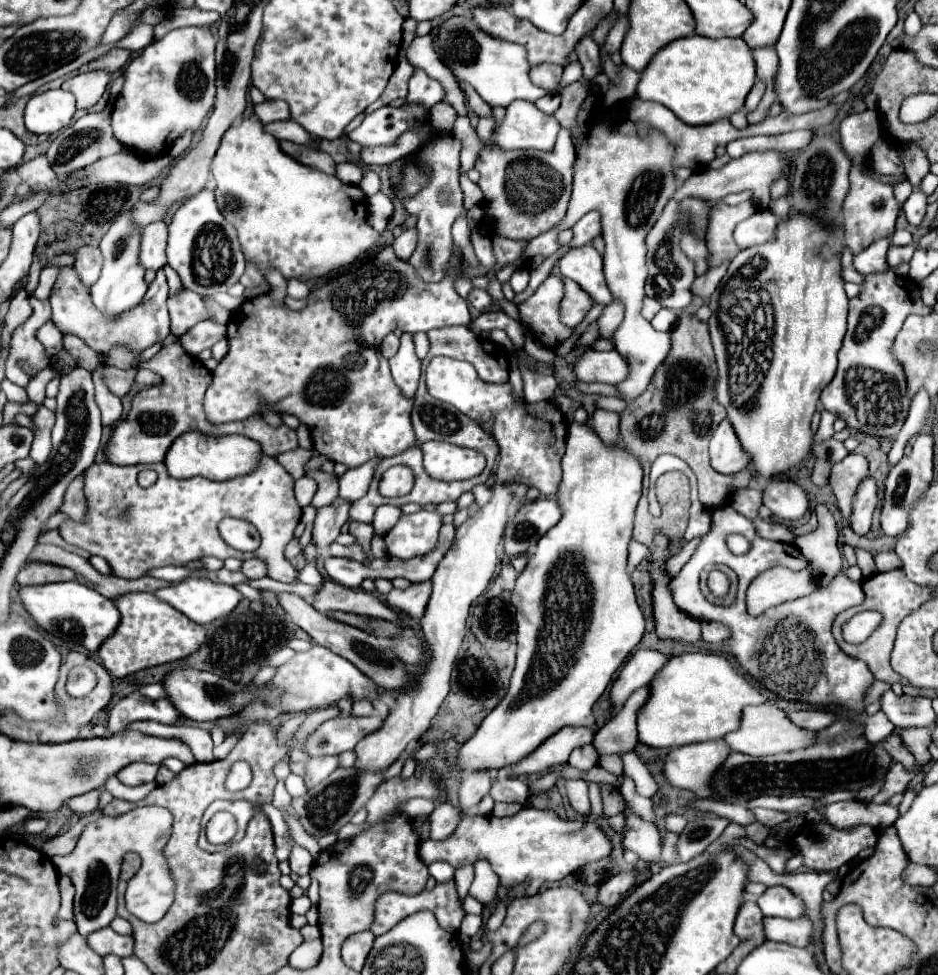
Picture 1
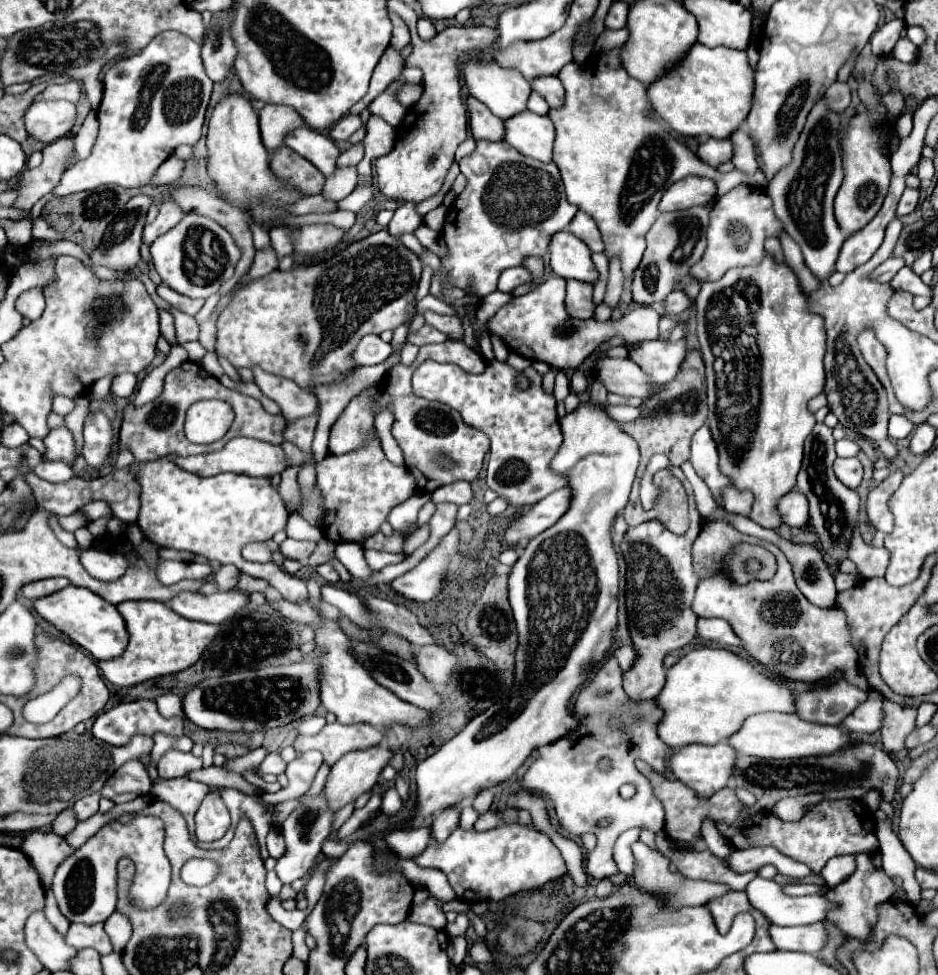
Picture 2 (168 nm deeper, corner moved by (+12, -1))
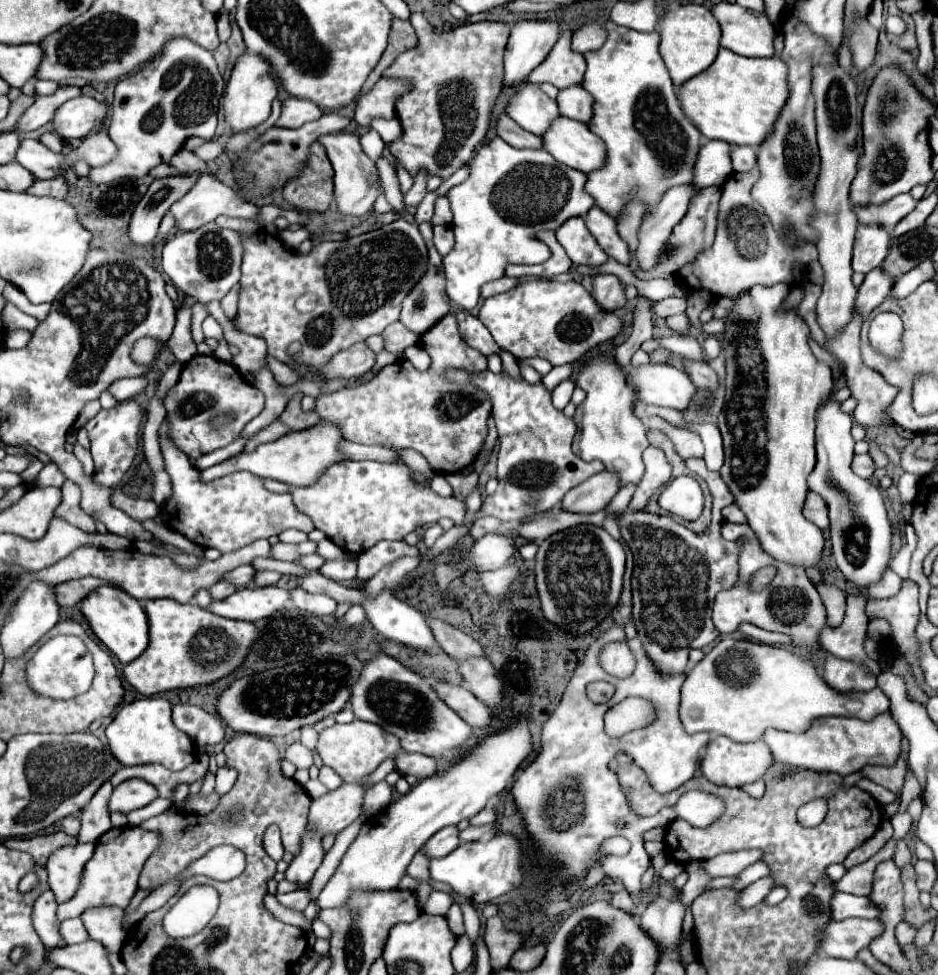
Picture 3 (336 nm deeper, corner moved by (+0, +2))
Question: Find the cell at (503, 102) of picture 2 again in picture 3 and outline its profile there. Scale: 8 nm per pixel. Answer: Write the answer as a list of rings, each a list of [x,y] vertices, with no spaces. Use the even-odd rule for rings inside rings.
[[[526,81],[520,83],[516,91],[510,95],[506,115],[526,131],[542,135],[548,129],[550,121],[556,119],[560,113],[556,101],[548,99],[538,85]]]

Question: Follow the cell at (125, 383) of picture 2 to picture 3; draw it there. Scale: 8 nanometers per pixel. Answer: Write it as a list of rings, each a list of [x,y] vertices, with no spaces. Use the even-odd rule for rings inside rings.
[[[132,377],[132,379],[118,379],[116,383],[110,385],[108,391],[112,391],[112,395],[118,401],[130,401],[134,397],[138,397],[144,389],[146,389],[148,381],[144,377]]]

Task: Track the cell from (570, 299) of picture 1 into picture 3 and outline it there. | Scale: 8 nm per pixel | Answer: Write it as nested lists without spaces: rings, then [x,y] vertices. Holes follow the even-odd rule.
[[[598,273],[592,277],[592,297],[604,311],[616,311],[626,305],[624,289],[616,275]]]

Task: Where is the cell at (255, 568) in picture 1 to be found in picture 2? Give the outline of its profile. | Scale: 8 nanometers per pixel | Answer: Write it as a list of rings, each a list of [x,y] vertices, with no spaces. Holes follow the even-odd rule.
[[[220,566],[220,570],[216,572],[216,578],[214,578],[218,590],[232,590],[232,588],[236,588],[238,574],[240,574],[240,570],[236,570],[234,566]]]

